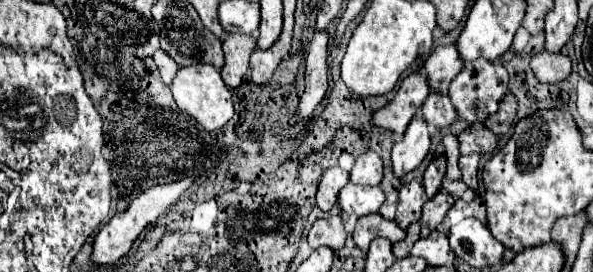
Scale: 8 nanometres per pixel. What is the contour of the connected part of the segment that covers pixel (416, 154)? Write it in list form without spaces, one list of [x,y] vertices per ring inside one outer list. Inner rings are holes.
[[[414,115],[410,121],[402,141],[394,143],[392,147],[392,167],[394,175],[402,177],[404,173],[416,169],[422,159],[428,155],[430,149],[430,133],[428,133],[428,123],[422,119],[422,115]]]

